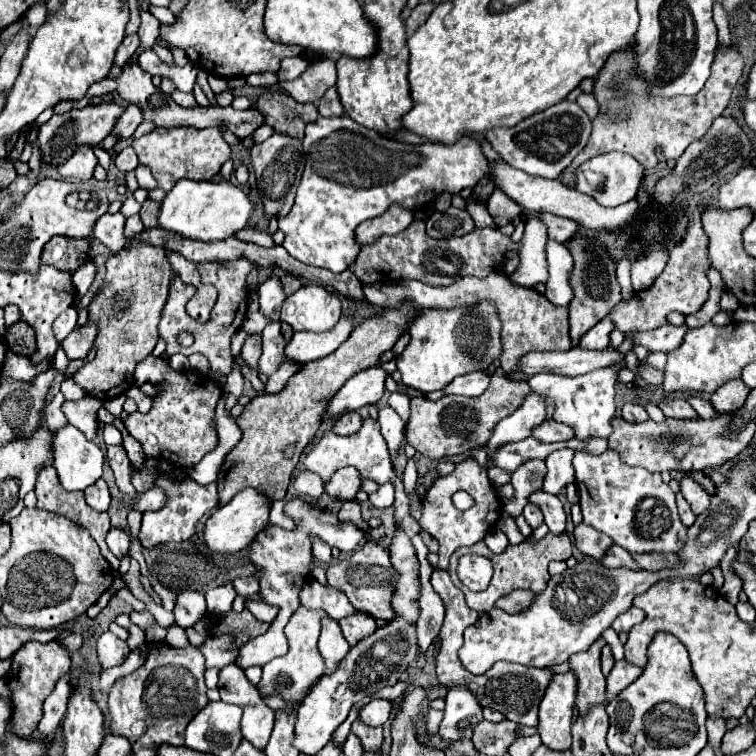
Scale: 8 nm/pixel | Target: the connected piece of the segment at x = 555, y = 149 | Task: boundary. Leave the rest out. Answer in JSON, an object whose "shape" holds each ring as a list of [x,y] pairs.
{"shape":[[[562,100],[556,106],[550,106],[548,110],[534,114],[532,118],[526,118],[514,128],[496,128],[484,136],[510,166],[524,170],[532,176],[558,178],[572,164],[578,152],[584,150],[590,138],[590,130],[592,122],[586,112],[576,102]]]}

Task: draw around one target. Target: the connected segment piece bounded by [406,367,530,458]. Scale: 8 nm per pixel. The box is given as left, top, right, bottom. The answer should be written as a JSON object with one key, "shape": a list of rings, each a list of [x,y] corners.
{"shape":[[[500,367],[492,374],[490,388],[478,396],[478,398],[466,398],[466,396],[444,396],[436,402],[418,396],[412,398],[412,414],[406,424],[406,440],[412,444],[420,454],[428,458],[448,458],[456,454],[470,452],[474,448],[482,448],[488,444],[494,426],[510,416],[524,400],[524,396],[530,392],[530,386],[520,380],[512,380],[504,374]]]}

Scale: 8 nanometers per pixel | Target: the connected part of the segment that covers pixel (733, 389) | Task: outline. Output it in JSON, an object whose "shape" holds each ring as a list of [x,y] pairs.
{"shape":[[[732,380],[714,392],[710,402],[718,412],[736,412],[746,402],[748,392],[750,388],[742,380]]]}

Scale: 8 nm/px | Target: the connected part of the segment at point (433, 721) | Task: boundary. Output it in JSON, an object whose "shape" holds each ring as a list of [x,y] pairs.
{"shape":[[[434,708],[428,710],[428,714],[426,714],[426,726],[428,726],[428,732],[430,734],[436,734],[438,732],[438,726],[442,722],[442,716],[444,716],[442,710],[434,710]]]}

